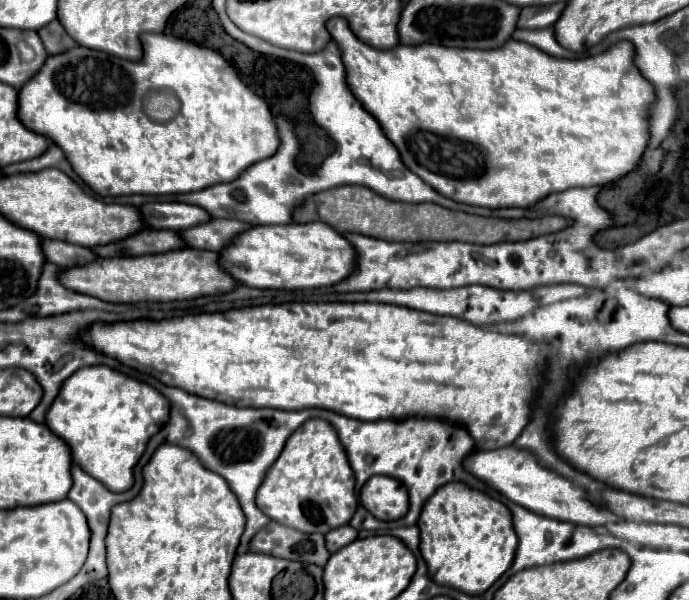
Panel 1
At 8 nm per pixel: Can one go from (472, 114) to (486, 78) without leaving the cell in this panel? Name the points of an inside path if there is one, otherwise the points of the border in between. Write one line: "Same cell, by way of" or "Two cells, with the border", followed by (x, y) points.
Same cell, by way of (476, 103)

